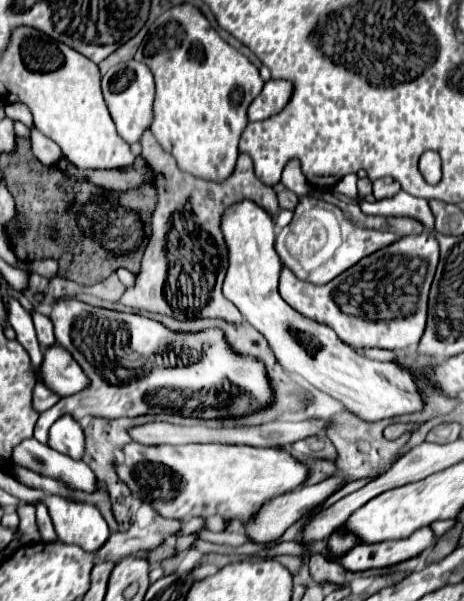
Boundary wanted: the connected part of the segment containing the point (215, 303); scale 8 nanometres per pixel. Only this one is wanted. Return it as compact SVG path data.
M150 129L142 133L140 147L142 159L154 173L152 183L158 193L158 203L152 213L154 229L150 237L156 239L158 233L166 233L164 251L168 259L168 279L164 287L128 287L122 295L122 303L132 309L164 313L178 319L224 317L230 321L240 321L240 311L222 295L222 281L228 267L228 249L220 233L220 217L228 205L242 199L252 199L268 213L276 215L278 199L274 189L256 181L256 175L252 173L252 161L246 153L238 153L236 167L228 179L214 183L180 171L174 157L164 153L164 149L156 143Z

